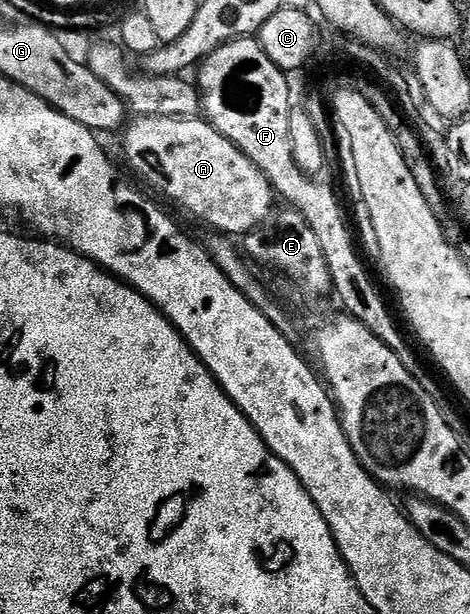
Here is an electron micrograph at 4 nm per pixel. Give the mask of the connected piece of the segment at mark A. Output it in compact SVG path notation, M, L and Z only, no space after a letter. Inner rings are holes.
M139 115L131 118L121 132L122 155L126 163L142 179L147 179L158 191L163 191L174 203L179 203L202 223L215 227L226 237L242 235L253 227L261 228L275 210L276 192L265 173L232 141L225 139L211 123L202 117L164 117Z

